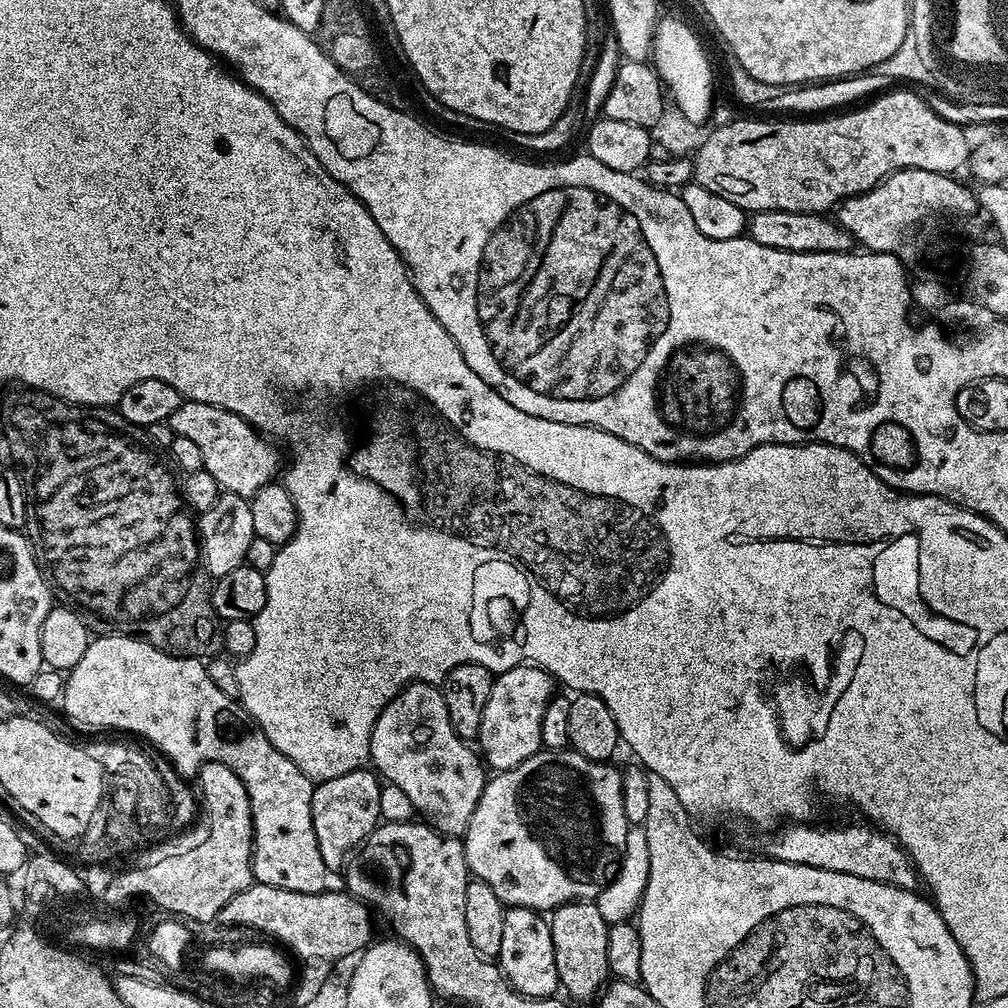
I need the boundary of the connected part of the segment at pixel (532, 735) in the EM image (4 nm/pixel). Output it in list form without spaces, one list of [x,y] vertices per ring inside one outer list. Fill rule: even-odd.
[[[520,664],[493,679],[490,698],[486,698],[486,710],[482,710],[478,737],[479,751],[489,769],[505,772],[541,751],[542,714],[546,714],[546,706],[552,701],[552,684],[554,677],[535,664]]]

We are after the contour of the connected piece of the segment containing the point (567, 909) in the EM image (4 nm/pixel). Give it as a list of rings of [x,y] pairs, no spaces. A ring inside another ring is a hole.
[[[594,902],[563,904],[561,908],[551,913],[550,923],[556,969],[560,975],[560,988],[568,991],[576,1000],[588,1000],[592,995],[595,997],[605,987],[610,976],[606,958],[610,925],[602,918]]]

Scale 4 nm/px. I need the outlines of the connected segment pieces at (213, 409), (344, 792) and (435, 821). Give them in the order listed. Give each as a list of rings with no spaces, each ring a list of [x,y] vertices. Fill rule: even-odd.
[[[184,400],[178,406],[178,410],[174,410],[174,414],[170,414],[167,424],[170,426],[170,430],[176,432],[177,437],[190,438],[190,442],[194,442],[194,446],[198,446],[198,454],[202,454],[204,463],[203,471],[209,472],[225,493],[251,498],[256,495],[258,490],[262,490],[262,486],[273,483],[281,471],[282,463],[280,464],[280,456],[276,453],[275,448],[277,445],[257,432],[251,424],[247,424],[241,416],[221,408],[218,404]]]
[[[371,767],[350,770],[338,778],[319,781],[312,790],[312,821],[318,838],[322,862],[329,870],[340,870],[347,865],[356,849],[381,823],[380,790],[382,780]]]
[[[413,682],[388,701],[372,731],[370,760],[375,771],[387,783],[399,786],[410,797],[417,813],[436,831],[446,836],[463,837],[486,783],[486,764],[481,753],[456,732],[444,701],[444,693],[439,687]]]

